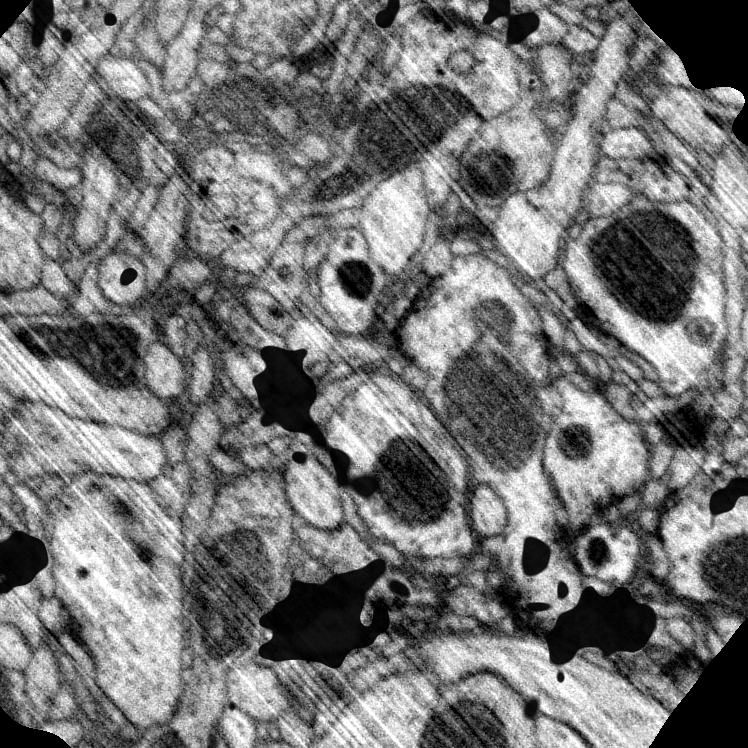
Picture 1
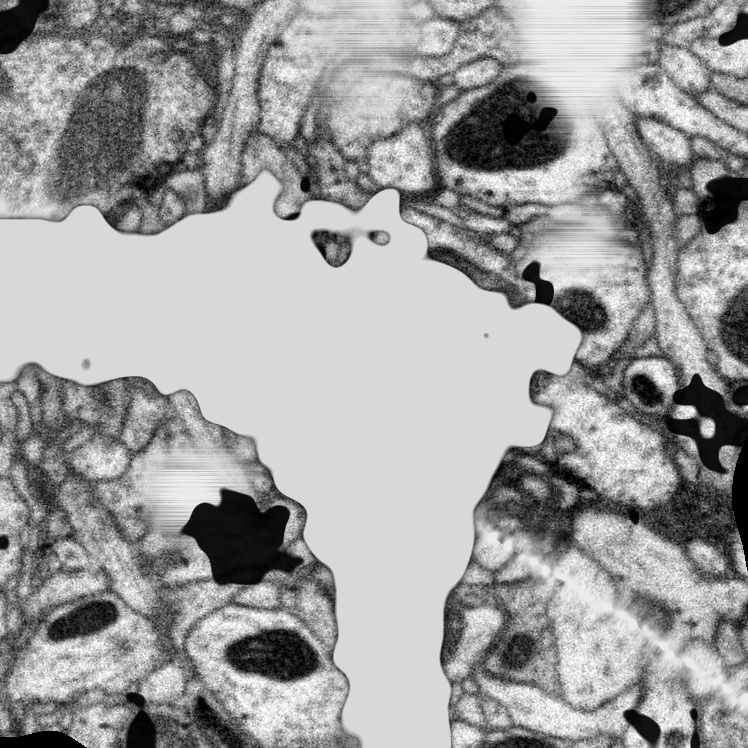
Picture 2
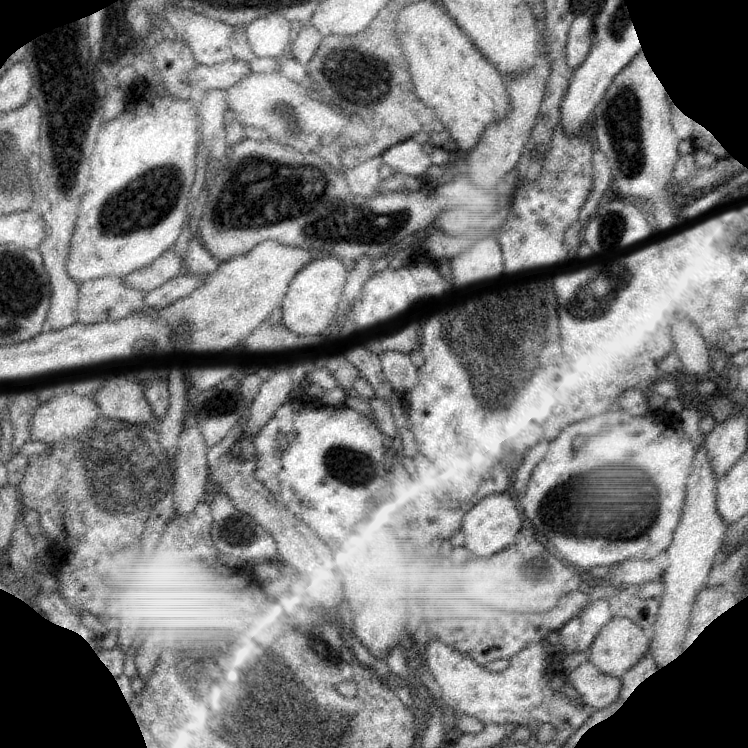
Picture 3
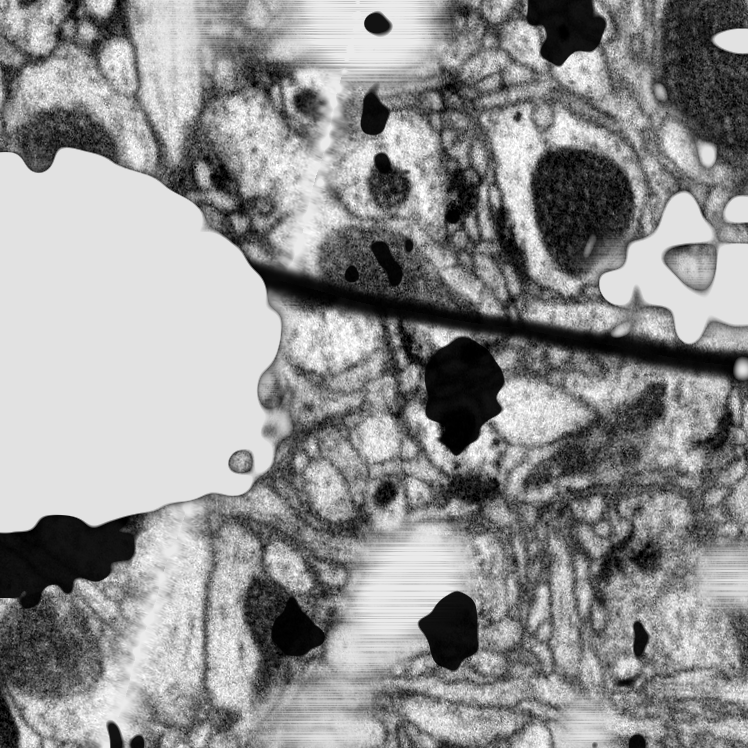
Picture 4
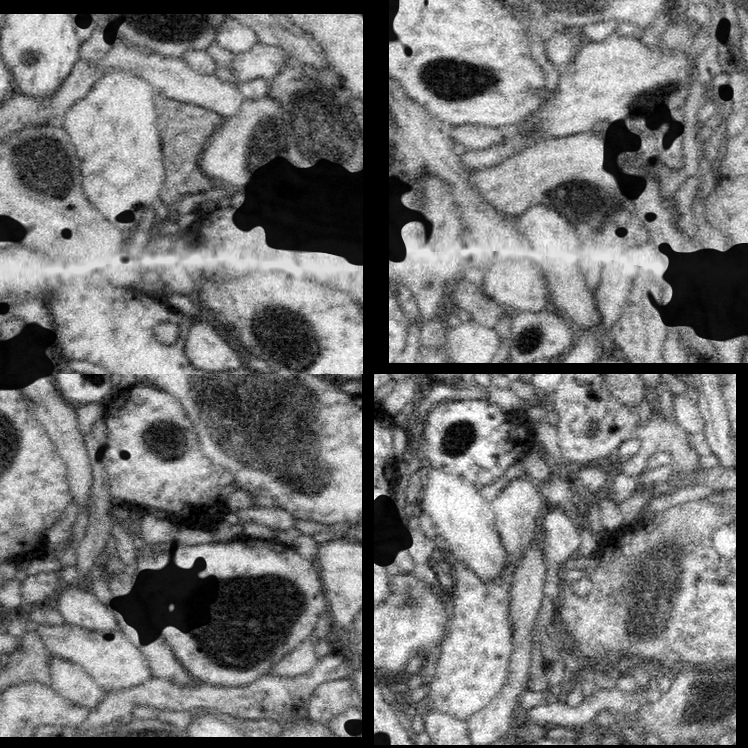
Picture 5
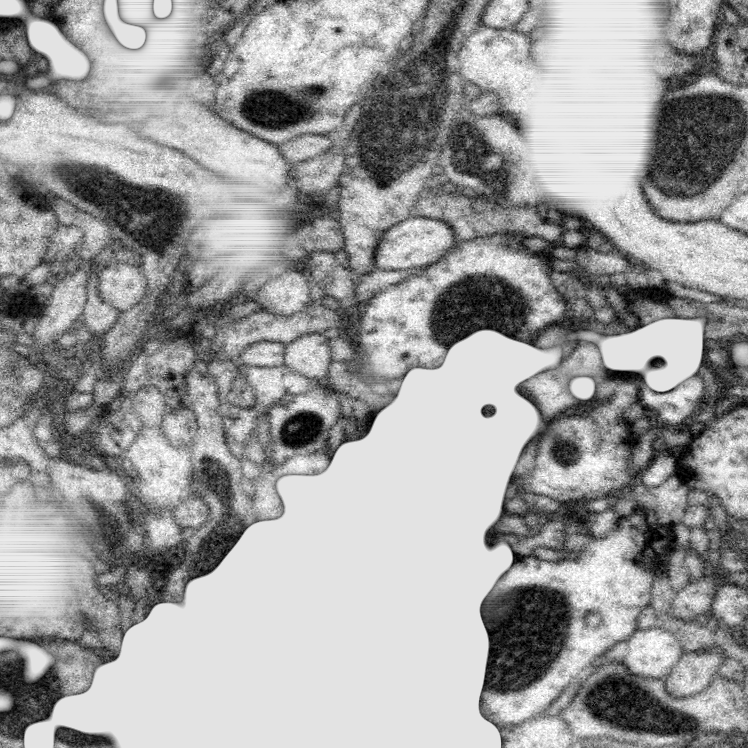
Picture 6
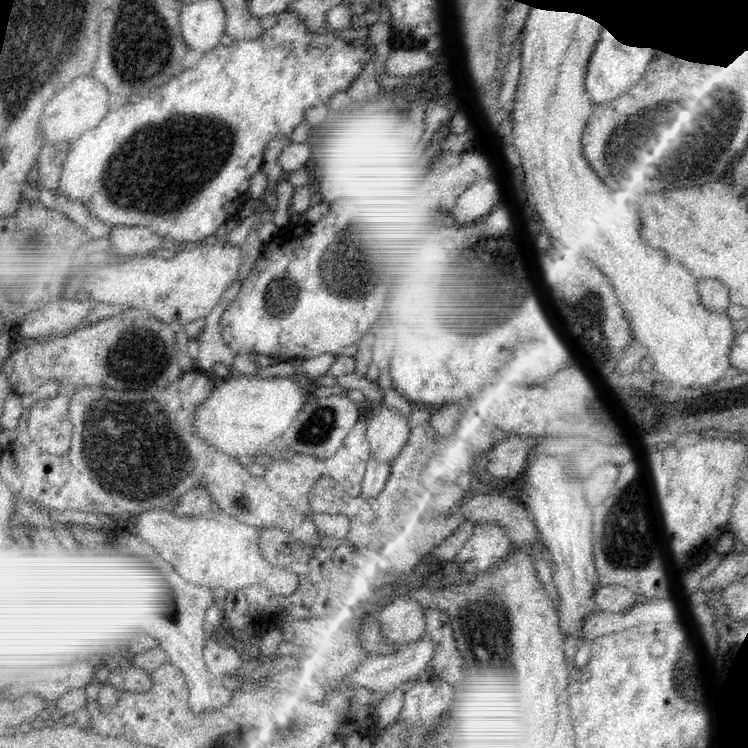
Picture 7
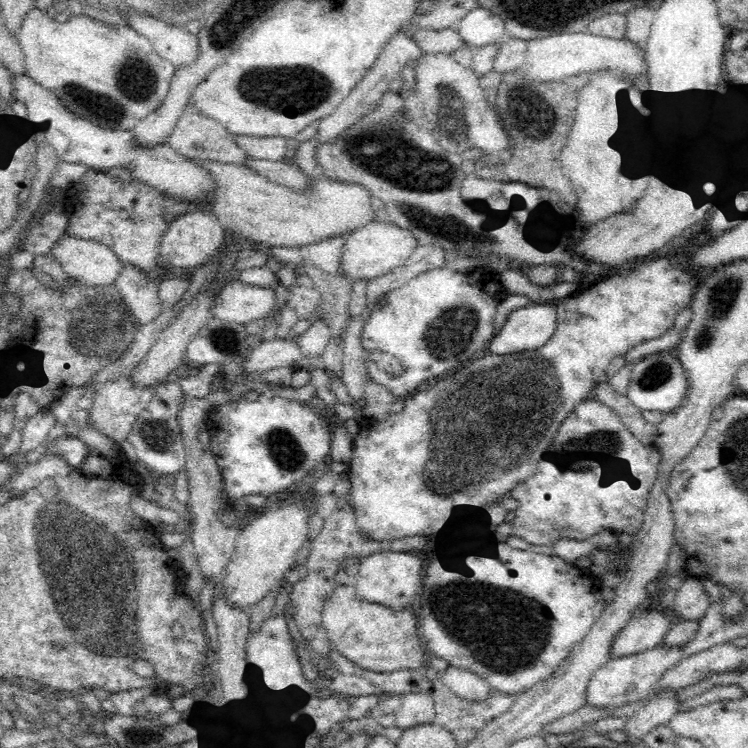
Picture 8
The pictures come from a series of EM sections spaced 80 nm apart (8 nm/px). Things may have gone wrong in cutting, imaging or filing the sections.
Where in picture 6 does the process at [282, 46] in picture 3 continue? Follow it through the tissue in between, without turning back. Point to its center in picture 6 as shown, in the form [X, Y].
[511, 2]

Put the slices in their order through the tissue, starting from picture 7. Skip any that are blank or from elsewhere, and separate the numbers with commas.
7, 6, 1, 4, 5, 2, 8, 3

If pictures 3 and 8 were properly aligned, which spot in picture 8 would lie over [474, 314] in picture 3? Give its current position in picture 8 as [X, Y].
[472, 409]

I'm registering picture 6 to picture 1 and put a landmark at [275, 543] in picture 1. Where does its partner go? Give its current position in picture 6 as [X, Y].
[407, 181]

